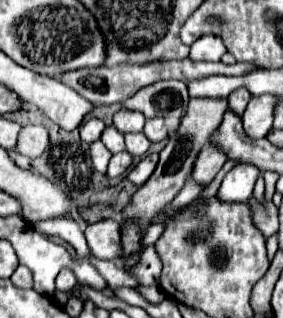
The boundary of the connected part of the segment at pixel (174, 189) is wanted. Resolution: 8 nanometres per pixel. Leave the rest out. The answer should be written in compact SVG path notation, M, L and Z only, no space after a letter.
M192 98L190 100L180 126L176 128L174 136L168 140L166 148L160 152L160 162L158 162L154 174L148 178L148 182L144 186L138 188L138 192L132 198L132 204L126 206L126 210L122 214L122 246L124 246L122 258L126 258L128 254L132 254L134 250L140 248L140 228L146 226L146 222L152 216L162 212L182 190L182 186L186 184L186 180L192 174L192 164L196 162L196 156L200 154L200 150L204 146L210 144L210 136L220 126L220 120L224 118L226 110L228 110L228 102L224 102L224 100L210 100L210 98Z

